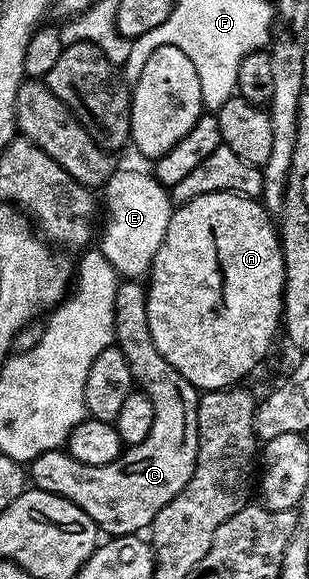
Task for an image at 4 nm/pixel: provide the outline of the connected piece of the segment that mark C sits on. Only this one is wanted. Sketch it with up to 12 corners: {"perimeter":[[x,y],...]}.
{"perimeter":[[141,280],[118,281],[116,346],[155,408],[111,464],[28,463],[109,536],[140,535],[191,480],[199,391],[155,348]]}

